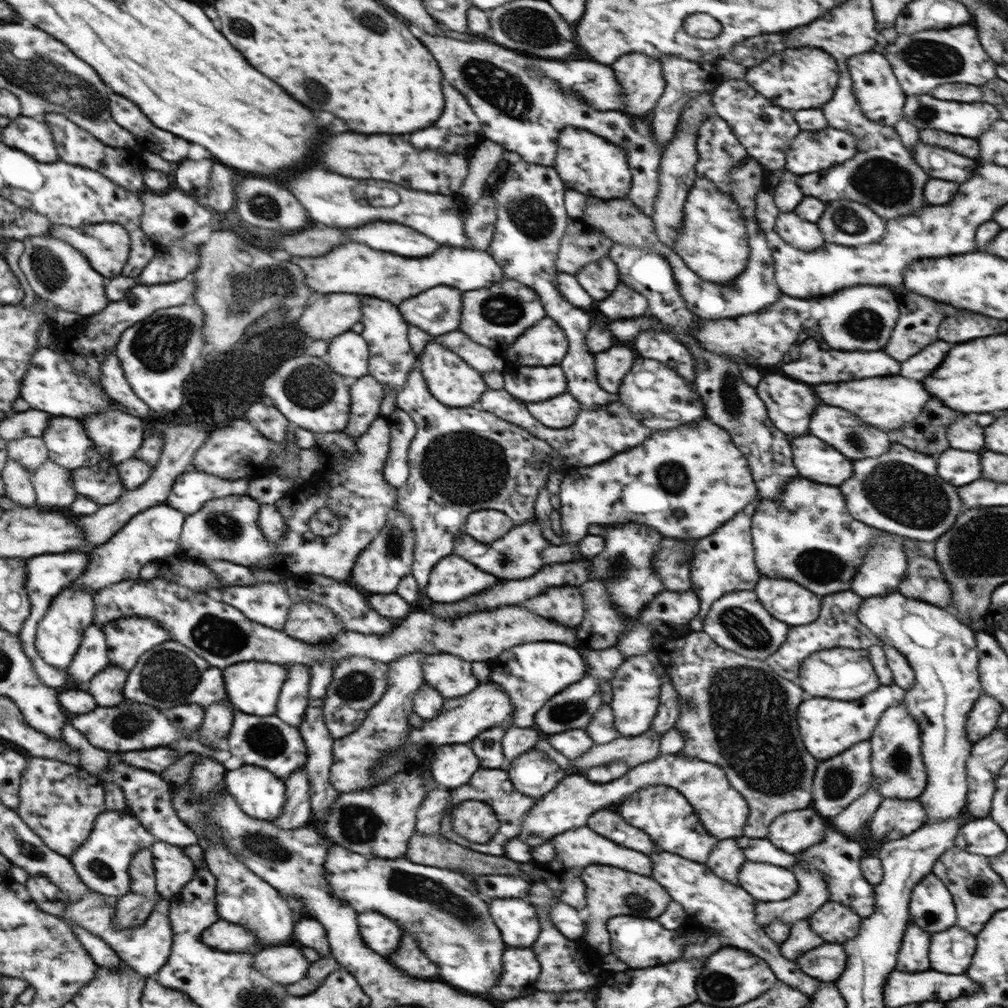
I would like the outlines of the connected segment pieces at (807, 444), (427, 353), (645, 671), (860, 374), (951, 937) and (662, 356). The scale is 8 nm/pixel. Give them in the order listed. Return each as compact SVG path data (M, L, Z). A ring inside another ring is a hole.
M800 436L790 444L801 477L815 483L840 486L852 476L852 460L816 436Z
M428 341L419 356L422 377L425 379L430 394L441 404L452 408L477 406L482 394L488 390L483 377L471 368L454 351L436 341Z
M654 649L644 655L626 658L610 680L612 685L612 702L609 706L614 715L615 728L622 737L638 736L652 726L654 716L660 706L659 698L662 680L656 668L660 667L660 659Z
M808 338L800 346L800 360L784 364L782 372L794 380L812 382L812 384L846 382L846 380L860 380L870 376L896 376L900 374L900 362L888 356L886 352L838 352L838 350L822 352L814 342L814 338Z
M954 926L948 932L935 932L930 936L928 958L930 968L944 974L964 974L976 950L976 936Z
M646 330L640 332L634 340L634 350L642 358L654 358L662 362L678 362L676 372L682 376L694 388L695 383L695 358L690 355L680 342L670 338L666 332L660 330Z

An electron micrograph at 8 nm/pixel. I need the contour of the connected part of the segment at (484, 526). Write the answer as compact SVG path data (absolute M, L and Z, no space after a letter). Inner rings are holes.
M482 510L468 515L463 532L475 538L478 542L490 544L501 539L516 524L504 512L498 510Z

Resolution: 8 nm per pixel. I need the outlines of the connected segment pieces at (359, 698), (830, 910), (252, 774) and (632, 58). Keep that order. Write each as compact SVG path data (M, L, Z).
M352 656L337 663L323 706L326 727L334 739L352 734L362 724L370 708L384 696L388 673L388 664L363 656Z
M827 901L808 918L810 929L817 932L826 943L844 944L858 936L861 916L840 902Z
M244 764L236 770L226 770L225 783L226 789L233 793L237 803L241 805L242 811L248 814L248 816L272 821L282 814L282 808L286 804L284 780L274 776L265 768Z
M632 52L618 58L612 68L622 85L622 98L628 96L624 98L626 110L623 112L634 117L649 117L666 88L661 62Z

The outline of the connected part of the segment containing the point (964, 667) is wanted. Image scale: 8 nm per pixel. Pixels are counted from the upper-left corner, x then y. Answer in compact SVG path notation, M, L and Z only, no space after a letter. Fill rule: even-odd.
M898 591L863 598L857 612L860 623L875 634L880 644L900 651L914 671L914 685L907 690L903 704L916 719L922 737L922 761L928 780L917 800L926 811L926 823L952 818L968 803L966 768L975 742L966 735L966 720L974 702L983 694L974 630L952 614Z

